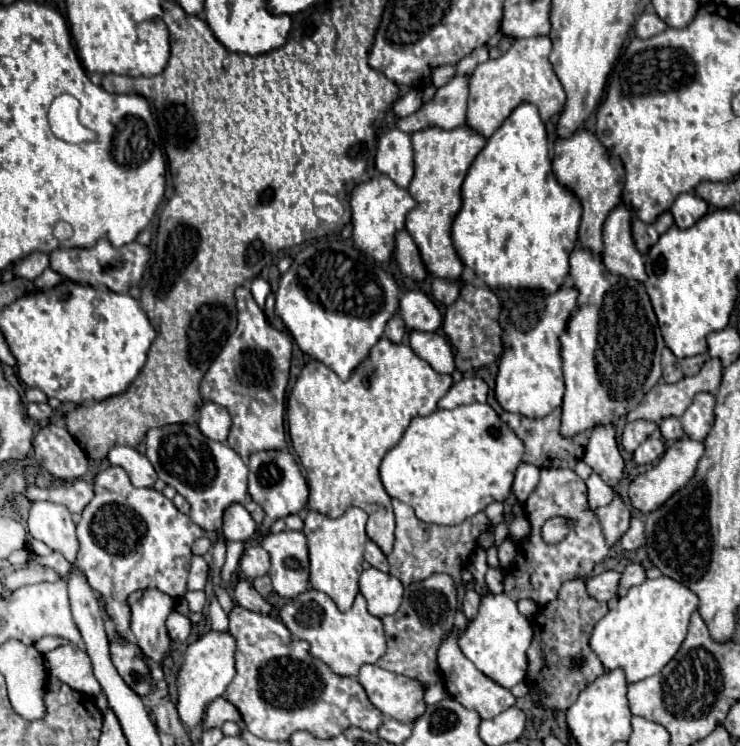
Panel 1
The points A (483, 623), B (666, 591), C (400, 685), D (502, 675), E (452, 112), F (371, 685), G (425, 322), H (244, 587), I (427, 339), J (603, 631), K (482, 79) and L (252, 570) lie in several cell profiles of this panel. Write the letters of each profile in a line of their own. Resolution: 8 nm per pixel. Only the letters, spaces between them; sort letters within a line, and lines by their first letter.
A D
B J
C F
E
G
H
I
K
L

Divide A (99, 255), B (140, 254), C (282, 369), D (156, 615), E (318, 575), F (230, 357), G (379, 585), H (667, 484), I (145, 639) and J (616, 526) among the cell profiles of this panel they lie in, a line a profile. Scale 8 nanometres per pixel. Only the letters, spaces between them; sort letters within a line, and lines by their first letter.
A B
C F
D I
E
G
H
J

